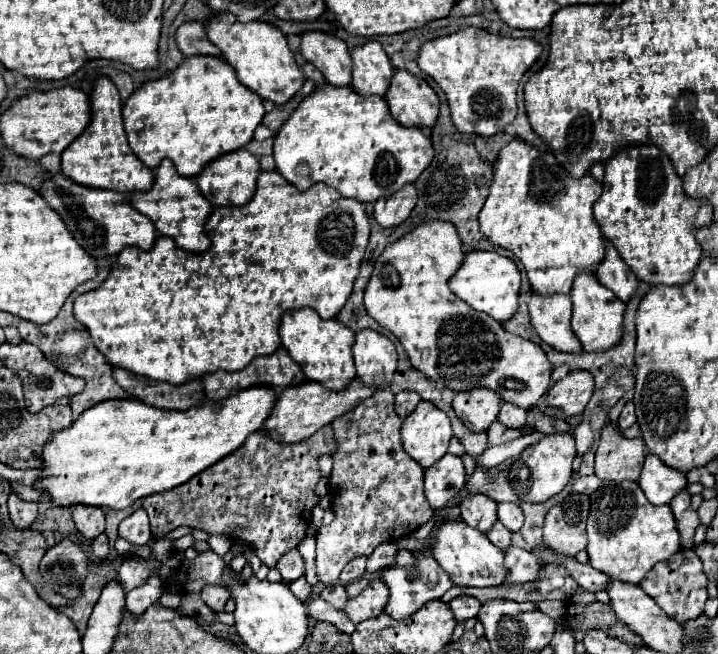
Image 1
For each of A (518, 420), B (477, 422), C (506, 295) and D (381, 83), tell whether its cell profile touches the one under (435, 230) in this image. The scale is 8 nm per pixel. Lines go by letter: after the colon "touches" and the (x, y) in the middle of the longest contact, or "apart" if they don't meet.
A: touches (515, 404)
B: touches (482, 387)
C: touches (464, 300)
D: apart

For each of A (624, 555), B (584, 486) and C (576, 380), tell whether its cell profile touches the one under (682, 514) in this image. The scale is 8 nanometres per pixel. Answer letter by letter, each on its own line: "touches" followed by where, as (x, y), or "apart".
A: touches (676, 526)
B: apart
C: apart

